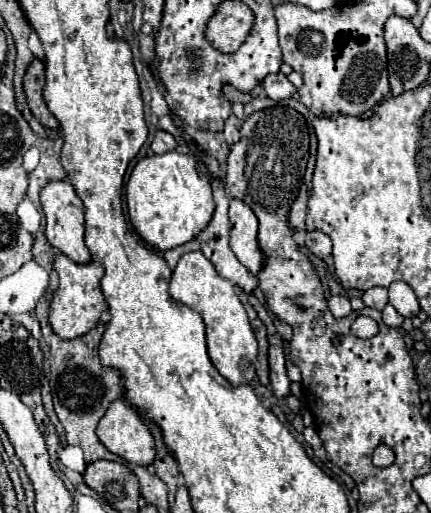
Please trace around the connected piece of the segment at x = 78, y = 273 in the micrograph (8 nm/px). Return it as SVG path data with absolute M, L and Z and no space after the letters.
M56 251L54 269L60 275L60 285L54 295L54 301L50 303L50 325L62 339L74 339L74 337L88 333L96 325L100 315L108 309L106 299L98 285L104 275L104 267L96 261L78 265L78 263L70 261L66 255L62 255L60 251Z

